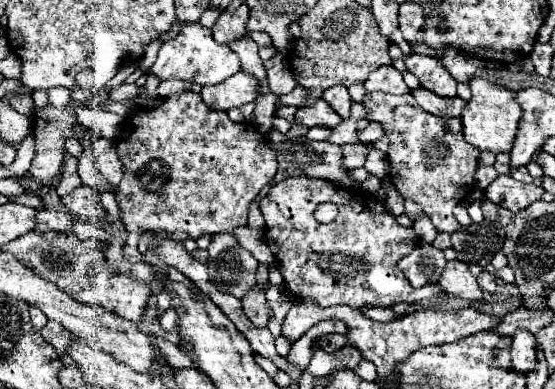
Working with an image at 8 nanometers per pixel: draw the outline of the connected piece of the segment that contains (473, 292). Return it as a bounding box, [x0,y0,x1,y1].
[438,261,484,303]

